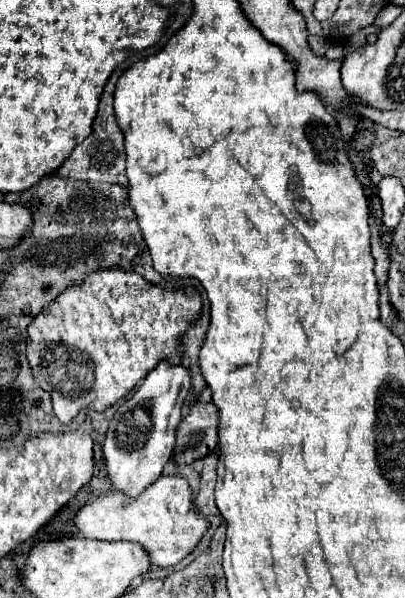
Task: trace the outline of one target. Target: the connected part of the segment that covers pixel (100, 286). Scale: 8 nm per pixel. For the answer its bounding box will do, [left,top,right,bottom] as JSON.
[26,267,202,423]

